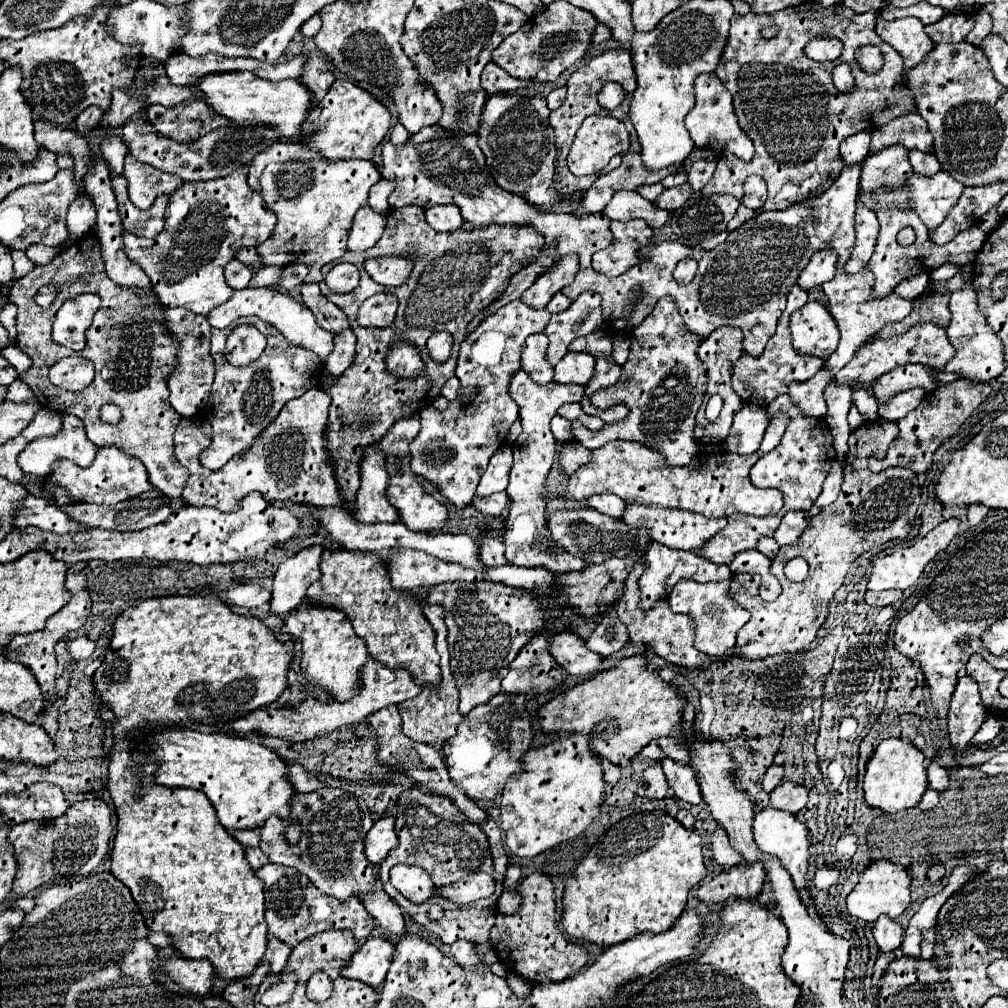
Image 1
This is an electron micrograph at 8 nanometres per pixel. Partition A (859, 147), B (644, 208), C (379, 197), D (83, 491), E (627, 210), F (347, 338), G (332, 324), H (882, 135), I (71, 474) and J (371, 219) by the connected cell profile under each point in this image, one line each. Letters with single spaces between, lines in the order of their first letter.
A
B E
C
D I
F
G
H
J

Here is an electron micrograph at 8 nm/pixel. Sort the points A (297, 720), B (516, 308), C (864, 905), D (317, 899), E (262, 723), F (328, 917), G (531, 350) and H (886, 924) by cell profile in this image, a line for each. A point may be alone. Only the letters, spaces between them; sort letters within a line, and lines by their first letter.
A E
B
C
D F
G
H

